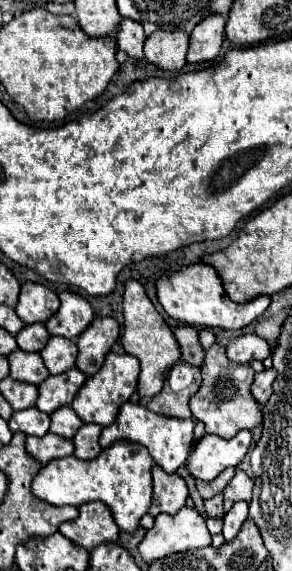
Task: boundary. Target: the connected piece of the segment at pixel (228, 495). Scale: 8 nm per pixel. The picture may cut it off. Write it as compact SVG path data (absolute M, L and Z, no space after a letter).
M237 469L233 479L227 483L227 487L223 491L227 511L233 507L235 501L249 501L251 499L251 489L253 489L253 479L245 471Z

